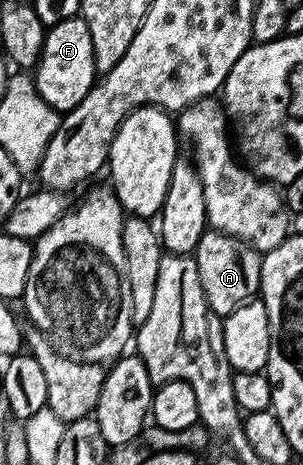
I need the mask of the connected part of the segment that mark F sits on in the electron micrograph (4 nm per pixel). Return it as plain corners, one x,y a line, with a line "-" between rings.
81,17
65,19
47,30
44,49
38,58
38,66
33,68
32,78
40,98
59,113
76,109
76,105
80,105
80,101
88,97
96,82
96,72
92,33
88,33
88,25

